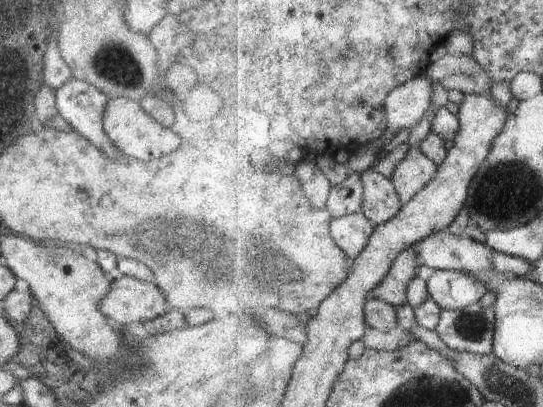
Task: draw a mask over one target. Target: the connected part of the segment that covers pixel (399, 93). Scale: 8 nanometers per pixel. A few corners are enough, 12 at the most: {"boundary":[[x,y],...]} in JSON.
{"boundary":[[424,74],[386,101],[388,127],[413,129],[433,105],[435,80]]}

